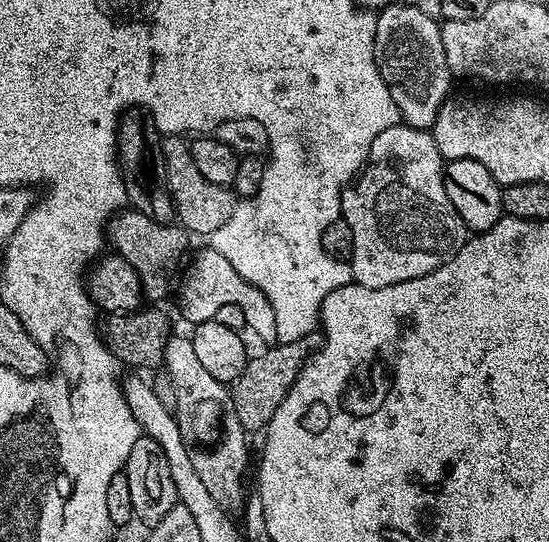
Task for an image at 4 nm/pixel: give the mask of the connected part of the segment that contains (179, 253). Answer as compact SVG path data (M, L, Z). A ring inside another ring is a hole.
M135 210L121 211L110 221L110 244L111 247L112 244L116 247L113 248L115 255L134 266L140 285L144 288L144 295L152 302L166 299L168 291L171 288L173 291L172 279L176 280L181 275L186 260L184 255L188 252L188 240L190 241L189 233L179 223L154 222L154 218L146 218L146 214Z

